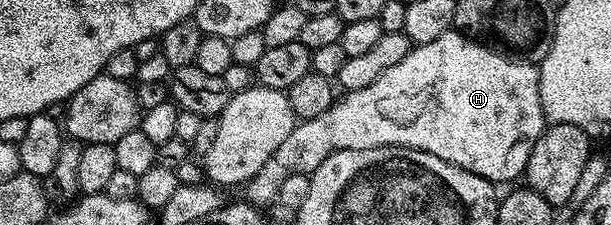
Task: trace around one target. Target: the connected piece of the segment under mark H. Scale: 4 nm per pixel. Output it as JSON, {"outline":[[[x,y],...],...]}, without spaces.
{"outline":[[[457,32],[440,36],[440,40],[432,40],[432,44],[414,46],[408,52],[408,56],[404,56],[404,60],[400,60],[400,64],[395,64],[393,68],[388,68],[388,72],[382,73],[381,76],[376,76],[376,80],[372,80],[372,84],[368,84],[368,88],[356,88],[355,90],[345,91],[341,96],[335,97],[332,108],[328,108],[328,112],[322,113],[321,116],[312,116],[312,120],[299,121],[292,128],[290,135],[285,138],[284,144],[280,144],[280,148],[276,148],[276,152],[272,156],[268,156],[267,162],[264,163],[264,168],[260,168],[260,172],[256,172],[256,176],[250,179],[248,185],[245,187],[245,190],[247,189],[247,195],[245,194],[245,197],[255,207],[269,207],[271,204],[278,202],[278,193],[284,184],[284,180],[288,180],[288,176],[311,175],[316,168],[320,168],[320,164],[324,164],[324,160],[328,160],[328,156],[332,156],[336,152],[359,150],[360,148],[380,148],[381,146],[403,146],[404,148],[412,148],[420,152],[428,152],[432,156],[440,156],[440,160],[444,160],[448,164],[456,164],[460,168],[464,168],[481,178],[487,178],[488,181],[495,184],[510,182],[513,178],[521,179],[526,172],[528,156],[532,156],[532,148],[536,144],[536,140],[548,125],[548,119],[542,113],[542,101],[540,100],[540,88],[538,87],[538,71],[539,67],[537,65],[515,60]]]}

